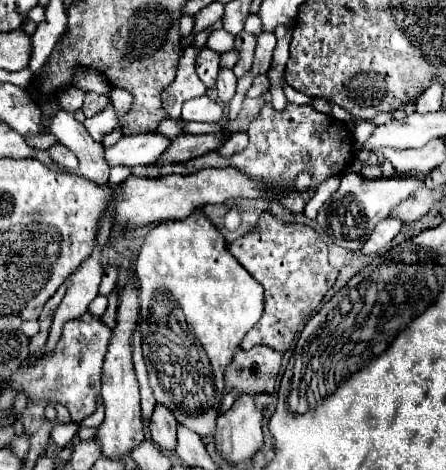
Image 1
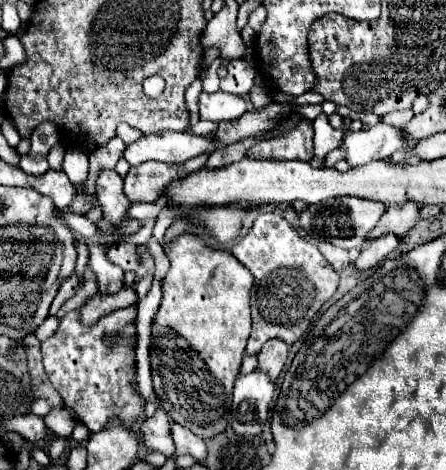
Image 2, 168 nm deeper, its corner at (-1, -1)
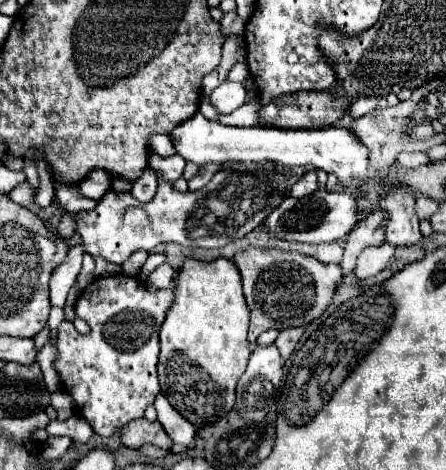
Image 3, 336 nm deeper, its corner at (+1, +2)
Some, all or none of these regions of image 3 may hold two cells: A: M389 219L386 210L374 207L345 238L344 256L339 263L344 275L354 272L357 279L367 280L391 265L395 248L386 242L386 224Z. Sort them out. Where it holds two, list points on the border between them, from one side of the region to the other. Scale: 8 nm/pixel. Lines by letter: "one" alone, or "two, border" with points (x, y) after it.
A: two, border (385, 242), (367, 246), (355, 260), (354, 271)

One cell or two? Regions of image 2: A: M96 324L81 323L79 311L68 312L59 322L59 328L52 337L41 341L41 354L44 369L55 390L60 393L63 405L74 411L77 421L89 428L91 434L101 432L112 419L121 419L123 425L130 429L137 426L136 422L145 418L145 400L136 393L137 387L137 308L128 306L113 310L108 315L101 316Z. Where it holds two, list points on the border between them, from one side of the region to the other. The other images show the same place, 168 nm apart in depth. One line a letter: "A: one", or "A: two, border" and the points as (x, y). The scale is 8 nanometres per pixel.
A: one

